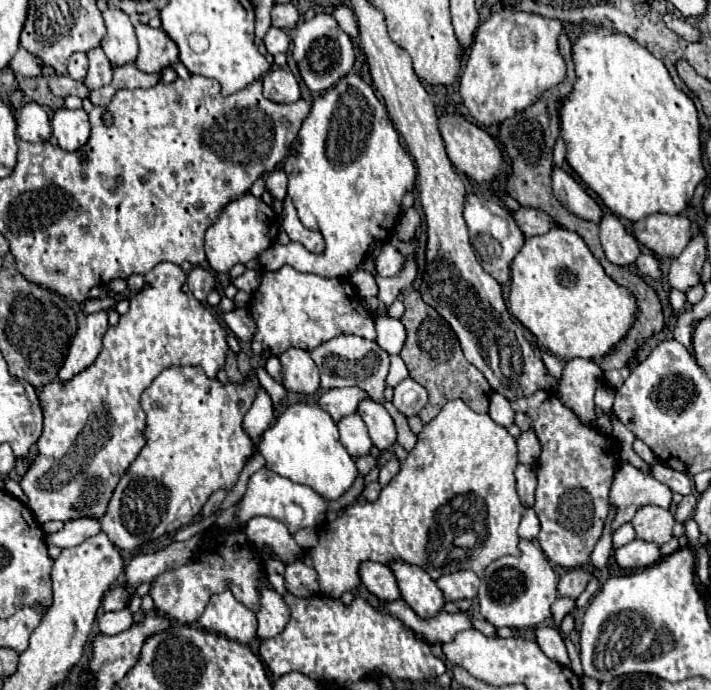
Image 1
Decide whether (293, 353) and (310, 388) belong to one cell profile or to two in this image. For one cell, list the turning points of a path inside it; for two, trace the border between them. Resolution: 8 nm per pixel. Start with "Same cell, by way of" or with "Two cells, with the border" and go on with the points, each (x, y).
Same cell, by way of (300, 371)

